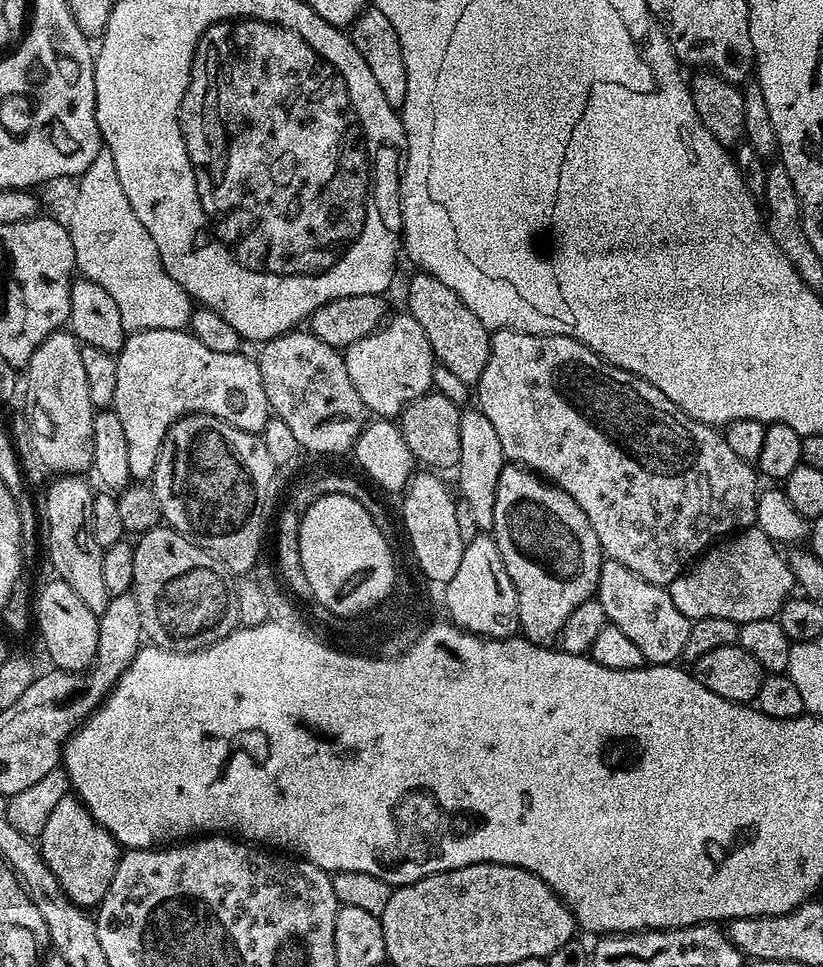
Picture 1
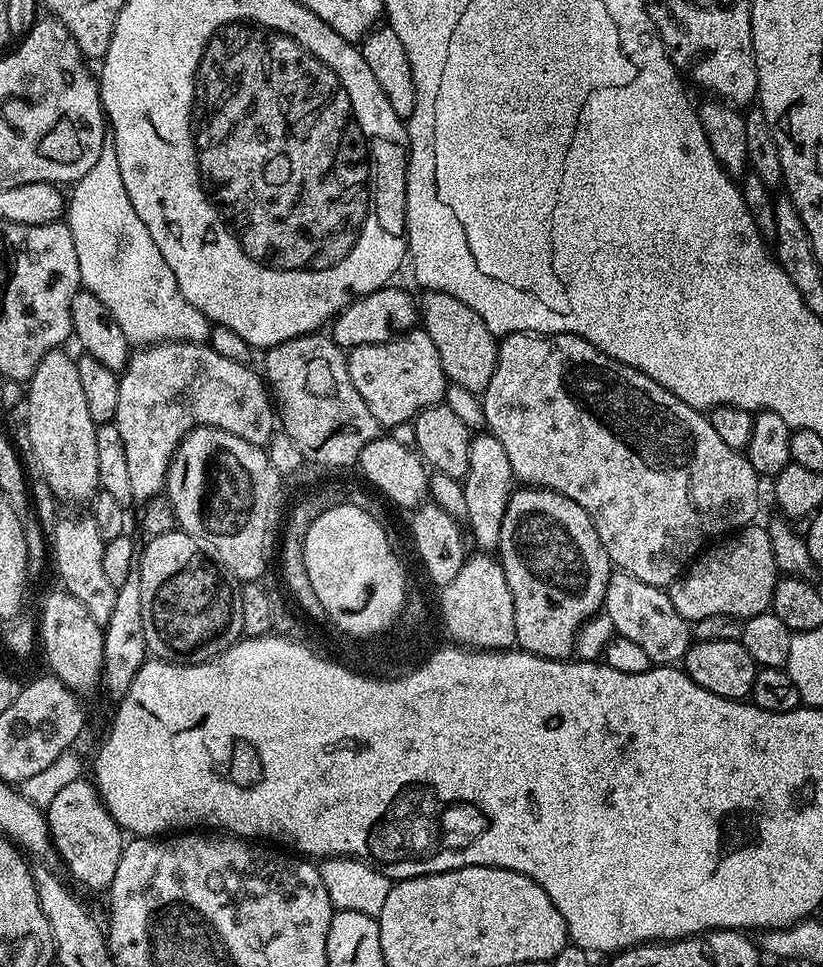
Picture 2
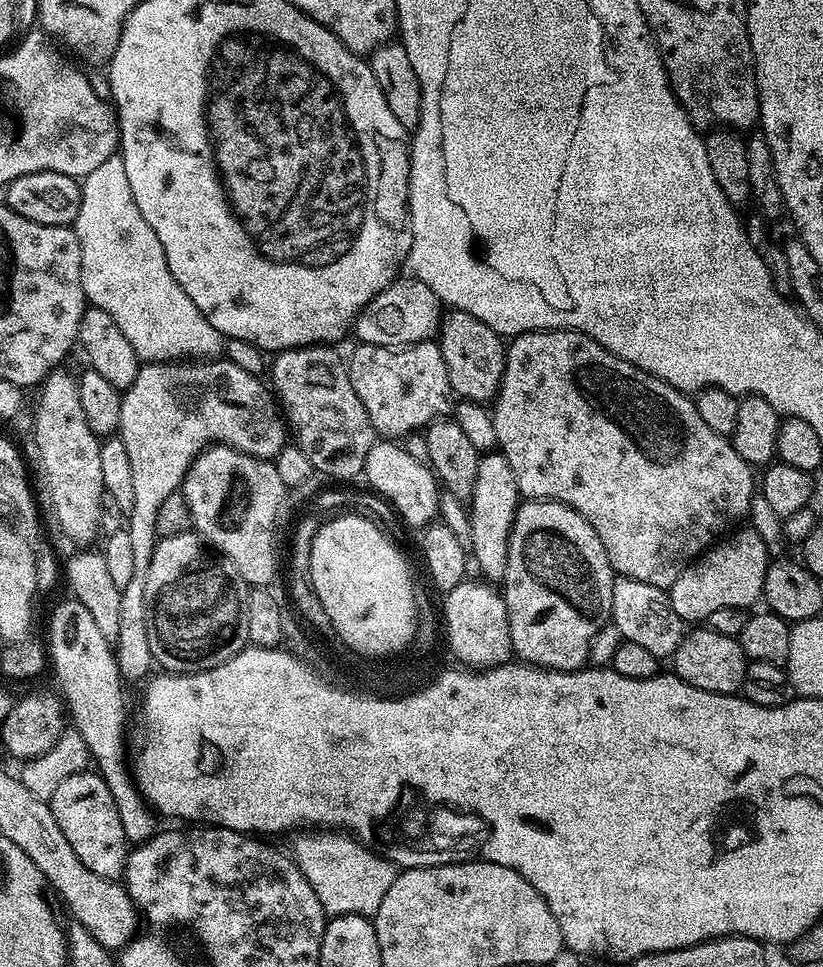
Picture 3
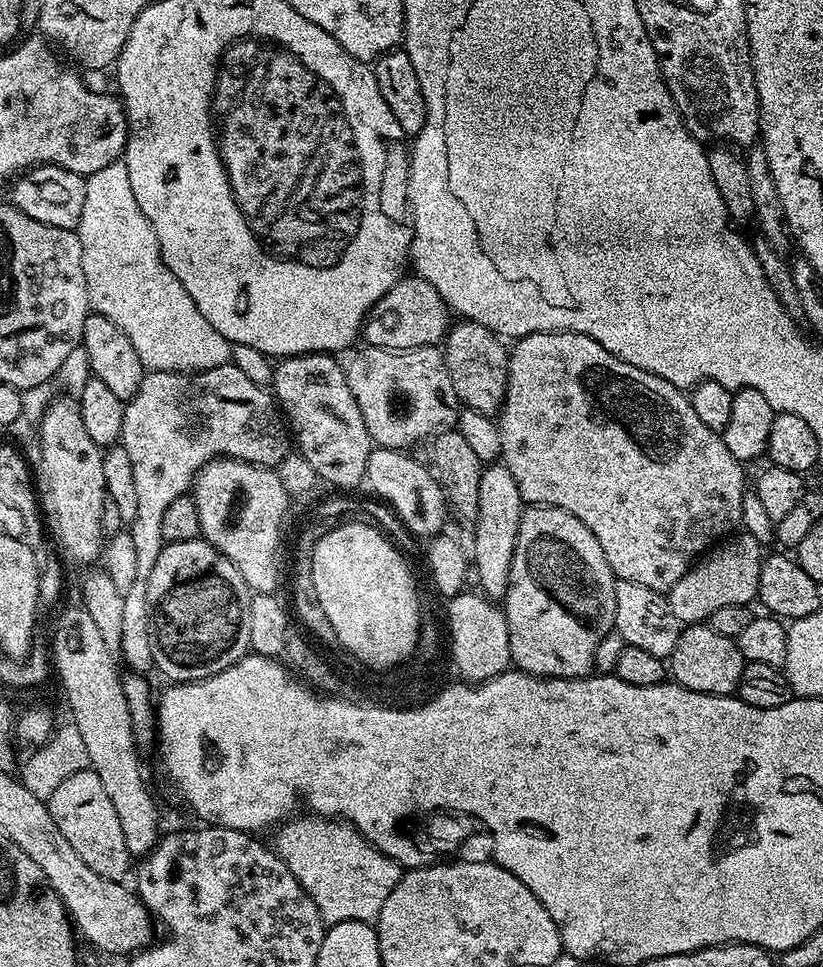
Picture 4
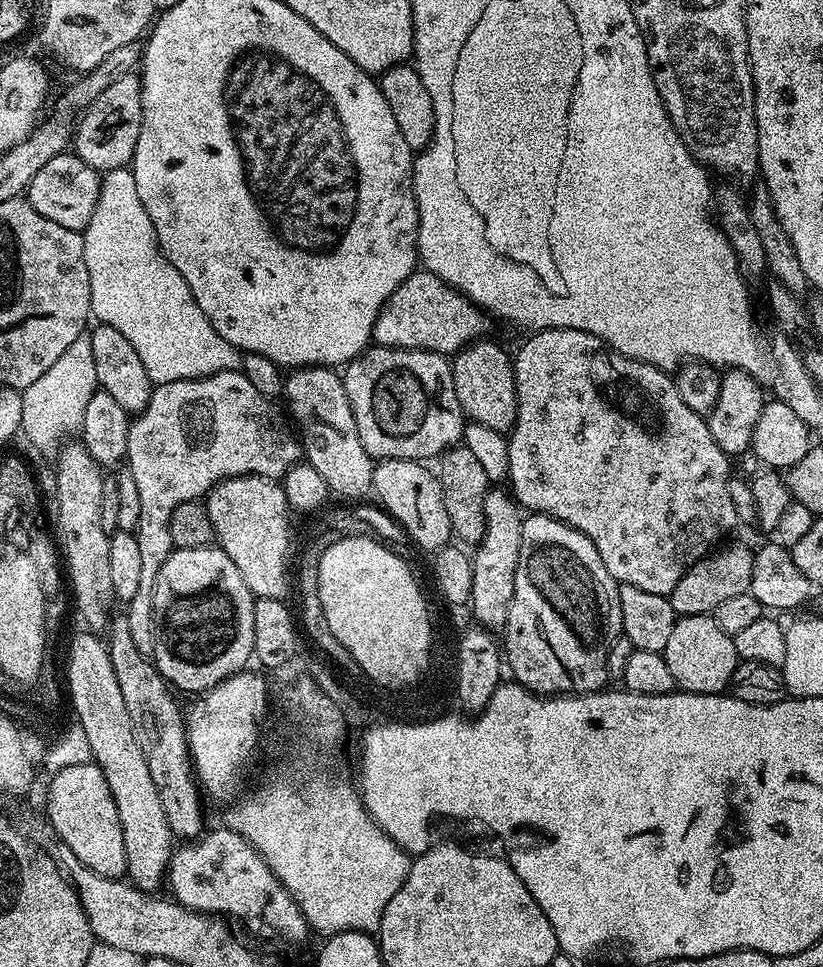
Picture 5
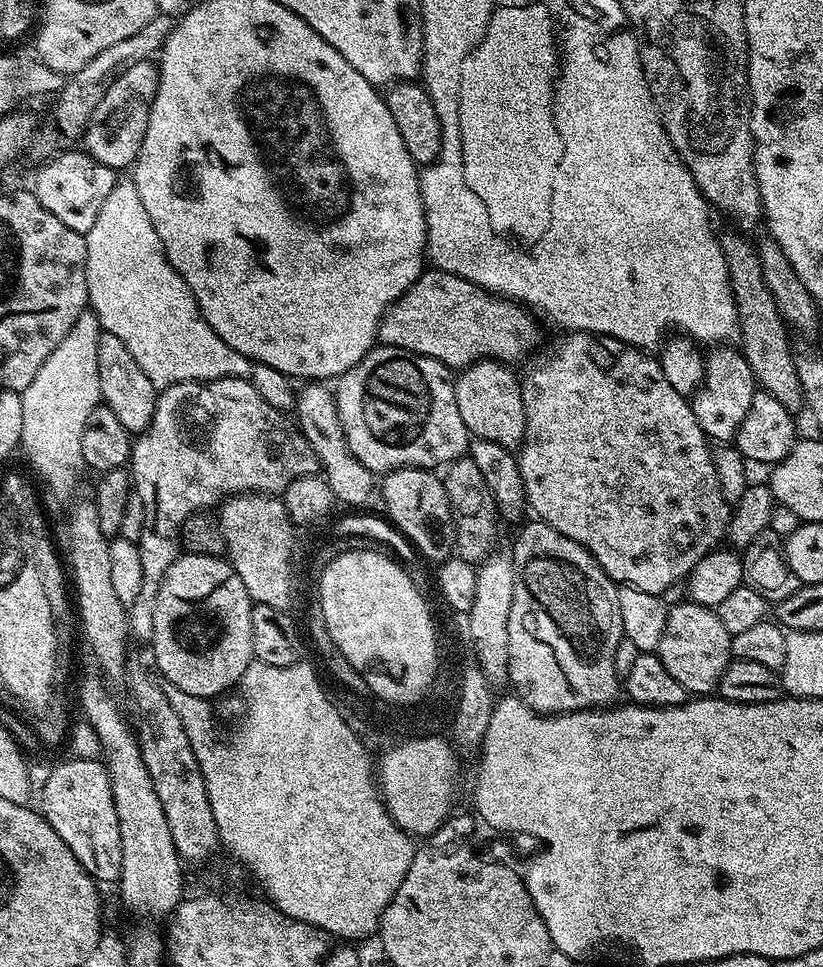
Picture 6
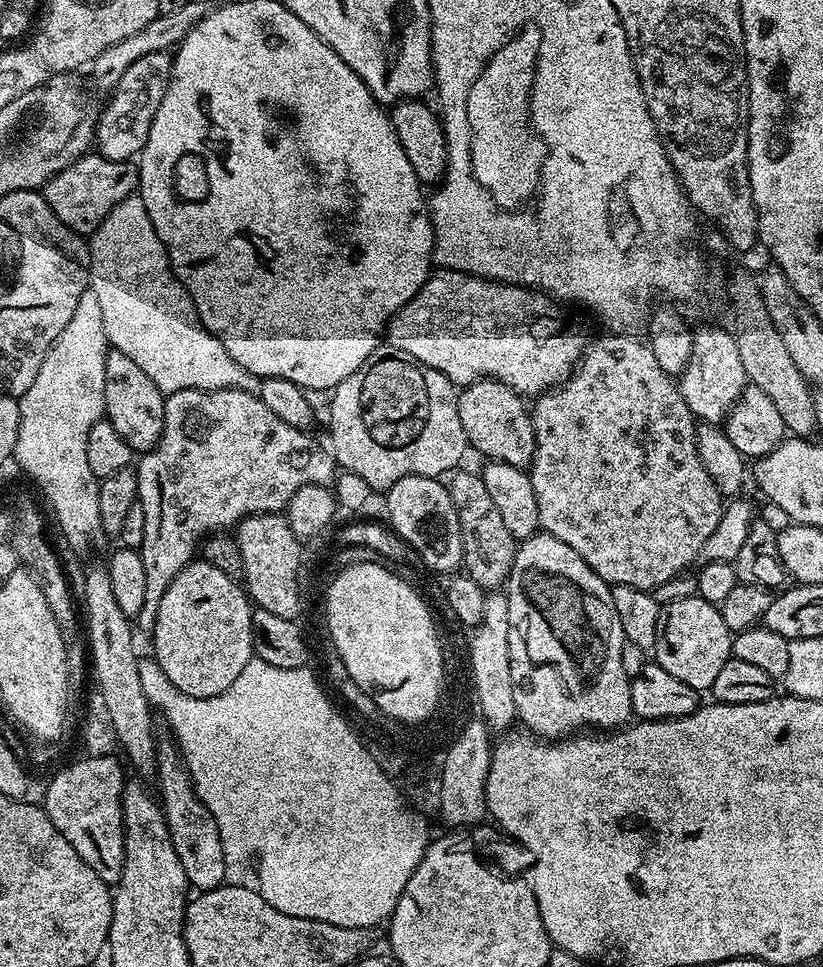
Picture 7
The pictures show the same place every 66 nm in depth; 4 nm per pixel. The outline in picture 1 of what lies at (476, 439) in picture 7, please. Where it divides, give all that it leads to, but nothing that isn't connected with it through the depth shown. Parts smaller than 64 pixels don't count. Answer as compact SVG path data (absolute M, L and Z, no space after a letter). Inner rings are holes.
M417 271L415 275L408 280L407 311L420 323L422 330L426 330L426 338L438 363L446 366L446 370L452 371L458 378L462 378L462 382L469 386L475 385L476 381L482 378L482 370L486 370L486 362L490 358L490 330L478 318L478 314L474 314L474 310L470 310L470 306L466 306L466 302L462 302L462 298L458 298L454 290L450 290L450 286L438 282L438 278L428 272Z

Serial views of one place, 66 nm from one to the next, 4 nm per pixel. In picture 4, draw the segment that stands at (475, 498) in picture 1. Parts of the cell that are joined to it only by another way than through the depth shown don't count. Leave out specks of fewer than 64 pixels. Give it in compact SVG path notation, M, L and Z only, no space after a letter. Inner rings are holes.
M503 462L489 463L482 474L482 482L478 482L478 514L474 521L476 537L472 540L472 548L470 544L470 556L474 561L474 580L476 576L480 583L479 591L496 602L503 601L508 592L510 566L525 507L514 474L510 474Z

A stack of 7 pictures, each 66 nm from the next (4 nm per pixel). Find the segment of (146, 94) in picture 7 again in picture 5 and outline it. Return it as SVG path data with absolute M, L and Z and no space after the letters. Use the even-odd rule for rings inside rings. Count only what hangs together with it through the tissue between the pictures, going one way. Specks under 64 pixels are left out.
M139 75L118 77L79 117L74 129L74 155L101 174L131 165L143 125Z

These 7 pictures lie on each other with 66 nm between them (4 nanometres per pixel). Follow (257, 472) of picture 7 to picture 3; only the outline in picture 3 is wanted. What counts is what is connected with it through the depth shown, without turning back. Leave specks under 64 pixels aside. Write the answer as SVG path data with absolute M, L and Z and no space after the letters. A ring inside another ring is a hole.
M183 358L167 362L141 363L134 382L123 389L118 434L122 442L126 442L134 482L134 510L126 516L126 530L130 534L134 554L134 575L130 577L130 582L126 582L126 586L120 589L122 611L114 651L120 679L129 685L136 684L139 680L147 681L153 671L151 668L154 668L150 634L146 630L146 570L150 570L150 558L154 554L158 539L154 526L158 506L162 506L162 501L170 498L170 494L181 487L189 465L209 442L227 444L230 448L257 456L259 460L272 460L284 449L286 424L269 385L264 385L262 381L260 376L251 376L246 370L242 370L242 366L234 366L227 358L212 358L207 362Z

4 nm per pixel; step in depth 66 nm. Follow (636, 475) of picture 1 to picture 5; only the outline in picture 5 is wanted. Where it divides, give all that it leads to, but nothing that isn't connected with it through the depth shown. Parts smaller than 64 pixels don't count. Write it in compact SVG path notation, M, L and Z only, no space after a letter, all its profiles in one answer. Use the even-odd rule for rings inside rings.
M541 328L529 336L532 337L514 352L512 362L516 383L516 421L508 436L508 480L516 503L529 513L552 516L558 522L586 534L586 538L590 538L590 542L598 546L598 554L602 554L602 566L610 570L617 584L638 586L638 590L671 597L674 586L678 586L678 578L682 578L682 574L686 574L686 570L690 570L690 566L697 564L703 556L709 555L710 549L719 545L719 540L732 527L737 527L734 501L730 496L730 458L724 453L722 446L714 442L714 434L710 434L707 419L690 410L686 402L682 402L675 379L665 369L655 368L641 360L626 358L608 347L597 336L591 336L582 330Z

